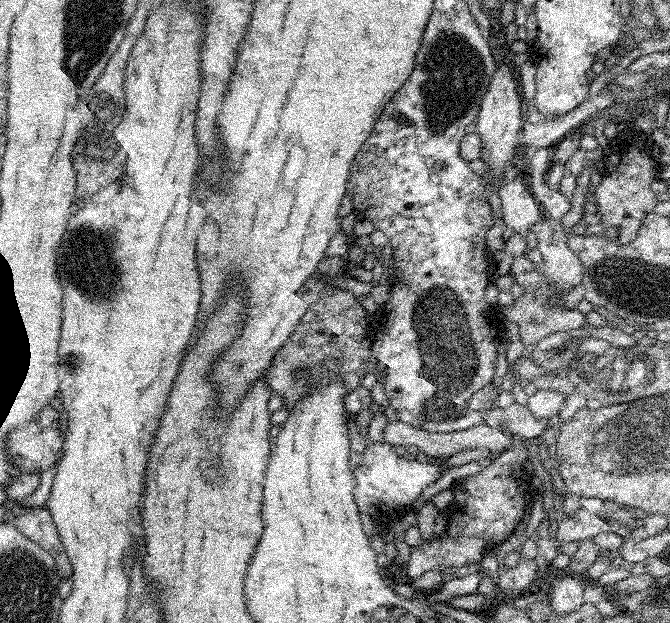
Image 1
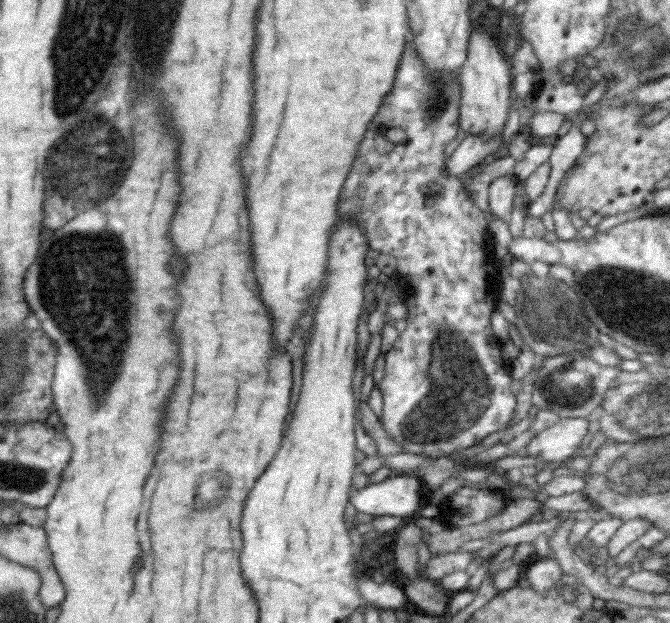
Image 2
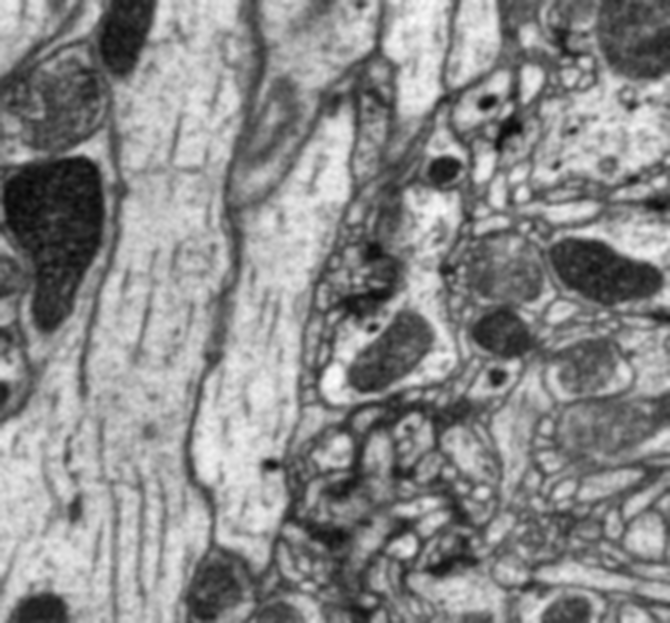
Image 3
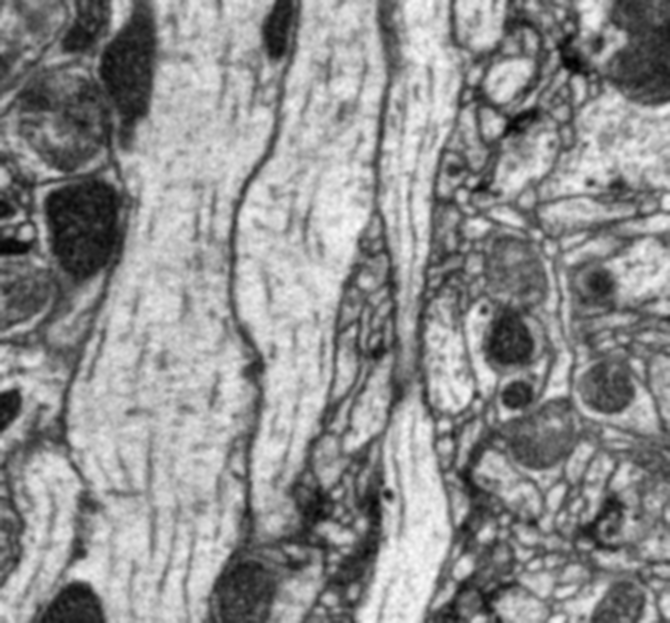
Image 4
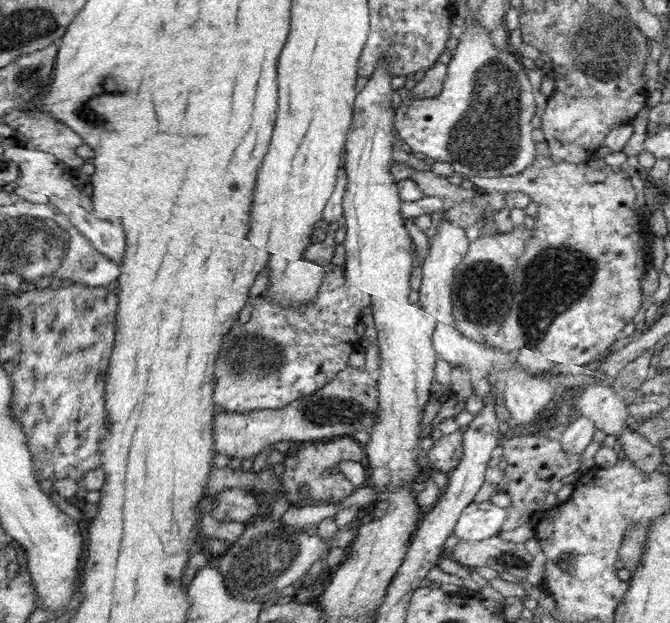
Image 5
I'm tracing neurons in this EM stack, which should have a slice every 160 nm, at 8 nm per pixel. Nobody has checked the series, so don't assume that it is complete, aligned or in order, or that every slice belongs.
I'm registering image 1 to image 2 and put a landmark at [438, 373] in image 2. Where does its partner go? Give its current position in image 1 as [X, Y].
[424, 344]

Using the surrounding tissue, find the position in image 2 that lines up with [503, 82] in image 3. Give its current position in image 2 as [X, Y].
[511, 110]

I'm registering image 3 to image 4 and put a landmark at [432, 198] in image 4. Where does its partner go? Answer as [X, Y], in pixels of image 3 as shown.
[418, 202]

